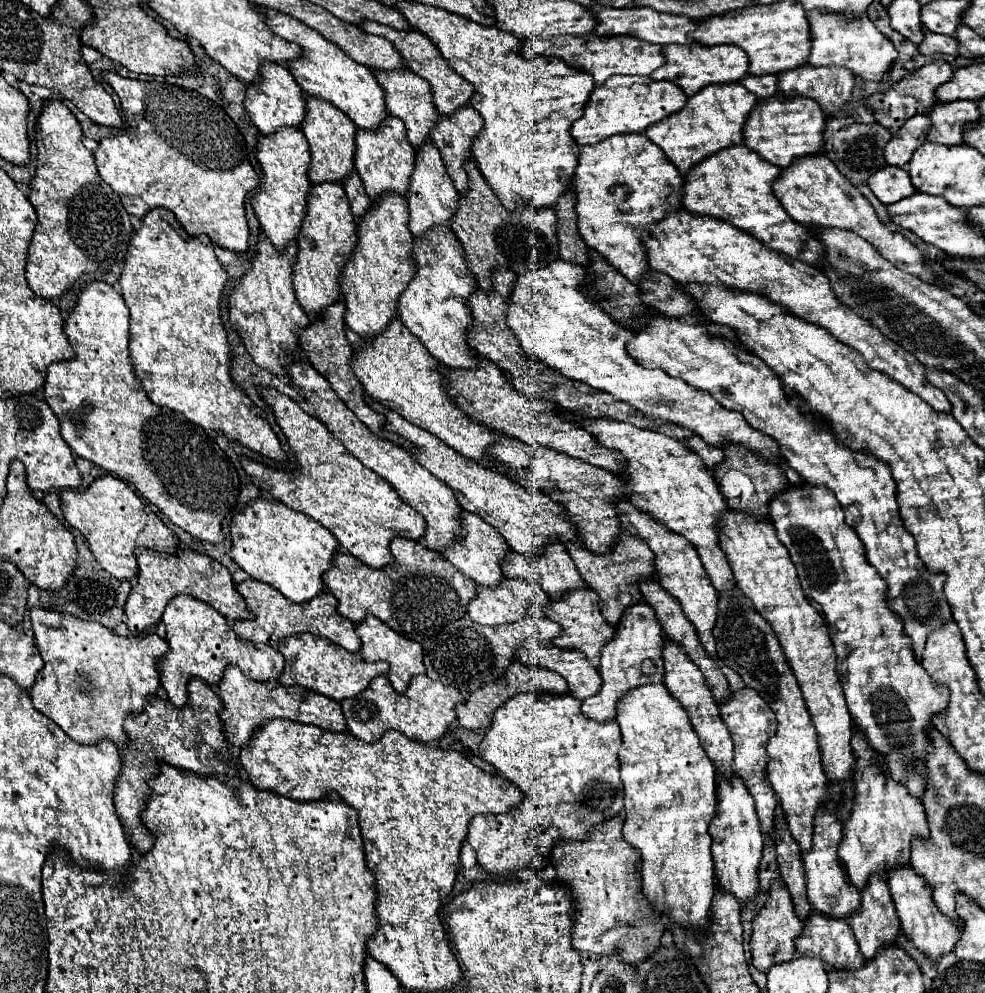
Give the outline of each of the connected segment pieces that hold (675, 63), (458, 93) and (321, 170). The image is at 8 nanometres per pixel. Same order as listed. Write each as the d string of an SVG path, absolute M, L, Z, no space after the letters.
M688 44L684 48L672 46L664 48L664 56L668 56L668 64L652 72L650 78L674 82L684 90L686 96L694 96L710 84L732 84L748 76L748 56L744 56L744 50L736 46L702 46L702 44Z
M362 22L360 28L368 34L378 34L378 36L384 36L388 38L396 50L400 50L404 62L408 64L408 68L418 74L420 78L428 80L430 82L430 88L432 88L432 94L434 94L434 104L438 108L438 112L442 116L452 116L458 108L462 106L468 106L470 104L470 98L472 98L472 84L468 80L464 80L460 74L456 74L448 62L442 58L440 50L432 44L432 40L428 36L424 36L422 32L418 30L396 30L392 26L384 26L384 24L376 24L376 22Z
M306 96L308 114L302 124L302 132L308 138L310 152L312 152L312 164L308 170L312 184L324 184L324 182L344 182L354 172L354 154L356 154L356 124L340 112L336 106L328 104L326 100L318 100L312 96Z

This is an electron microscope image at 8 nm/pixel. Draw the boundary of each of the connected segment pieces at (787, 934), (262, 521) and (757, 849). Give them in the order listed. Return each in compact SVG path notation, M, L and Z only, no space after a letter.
M776 882L770 888L768 902L764 904L764 908L754 918L754 934L750 940L754 968L760 972L766 972L774 964L790 962L794 958L794 952L796 952L794 942L802 934L802 930L804 930L804 922L796 916L794 908L792 908L792 900L788 900L788 890L784 888L782 882Z
M268 498L252 500L246 506L246 510L236 514L230 524L230 536L232 536L232 560L244 572L248 572L250 578L270 584L272 588L280 590L290 602L296 604L304 604L324 590L322 576L324 572L328 572L328 568L334 566L334 556L338 554L338 546L340 546L336 536L330 530L326 530L322 524L312 520L310 516L290 510L288 506Z
M718 774L718 808L716 820L712 822L712 856L716 868L716 880L724 892L734 894L738 902L754 902L760 892L760 858L764 850L764 836L760 834L758 816L752 804L752 796L744 788L742 780L734 776L726 780Z

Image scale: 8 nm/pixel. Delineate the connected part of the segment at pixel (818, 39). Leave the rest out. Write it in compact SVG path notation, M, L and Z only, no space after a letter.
M808 12L808 20L812 28L810 66L848 68L862 80L880 82L898 56L894 44L866 16L860 20L840 20L840 16L828 16L826 12Z

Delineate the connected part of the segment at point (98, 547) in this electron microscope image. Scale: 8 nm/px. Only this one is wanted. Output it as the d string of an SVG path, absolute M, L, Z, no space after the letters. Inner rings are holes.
M102 476L90 484L84 492L62 492L62 512L70 526L80 530L88 540L88 546L96 562L118 580L138 578L138 562L134 550L146 546L158 552L176 554L178 538L176 534L146 506L136 492L122 480L114 476Z

